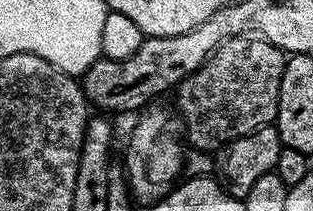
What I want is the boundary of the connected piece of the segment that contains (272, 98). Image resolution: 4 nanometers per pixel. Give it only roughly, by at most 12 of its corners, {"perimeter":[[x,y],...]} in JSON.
{"perimeter":[[220,45],[177,85],[186,143],[274,125],[285,53]]}

